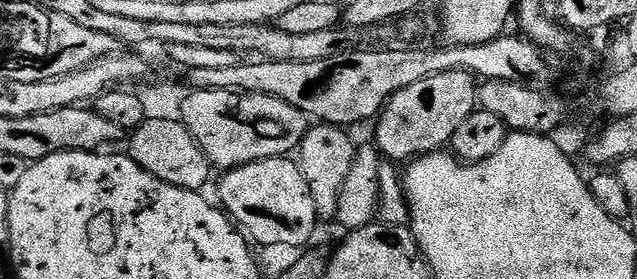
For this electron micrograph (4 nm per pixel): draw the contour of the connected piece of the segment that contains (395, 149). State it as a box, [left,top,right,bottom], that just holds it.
[375,72,479,162]

